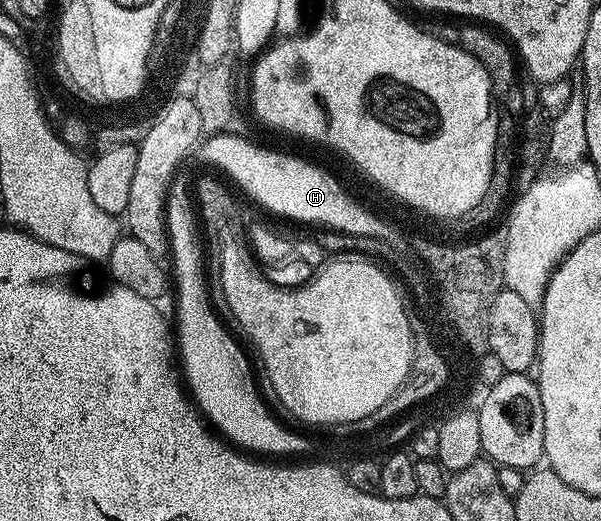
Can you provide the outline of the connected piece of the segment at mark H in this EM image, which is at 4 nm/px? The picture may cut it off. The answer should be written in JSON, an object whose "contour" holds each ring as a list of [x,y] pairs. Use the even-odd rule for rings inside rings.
{"contour":[[[221,132],[205,137],[199,150],[210,165],[225,170],[250,197],[274,214],[286,216],[297,223],[303,218],[318,218],[350,232],[380,234],[384,230],[376,218],[350,204],[350,200],[326,174],[302,162],[290,160],[284,150],[270,150],[250,141],[251,139],[240,137],[236,132]]]}

